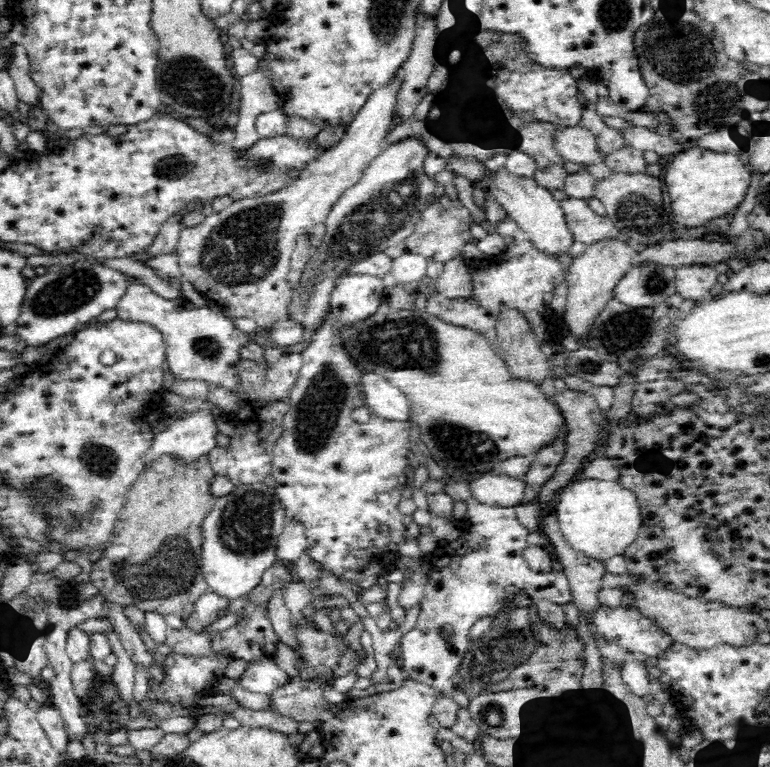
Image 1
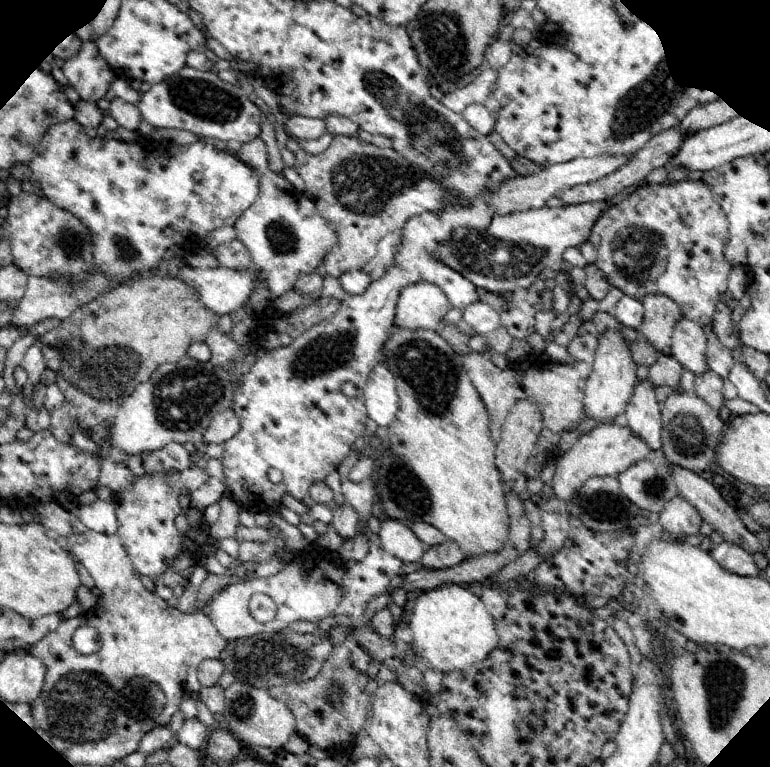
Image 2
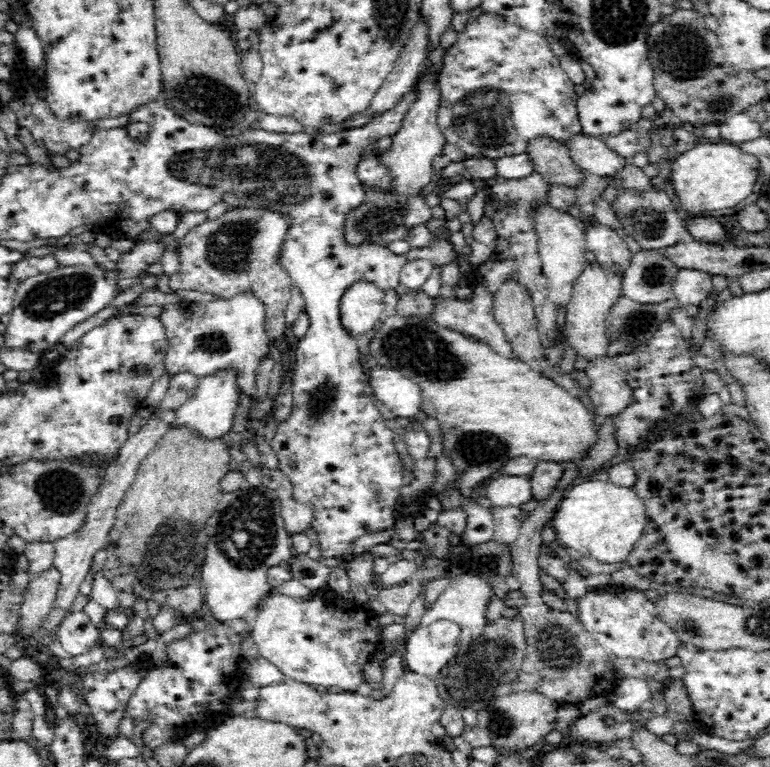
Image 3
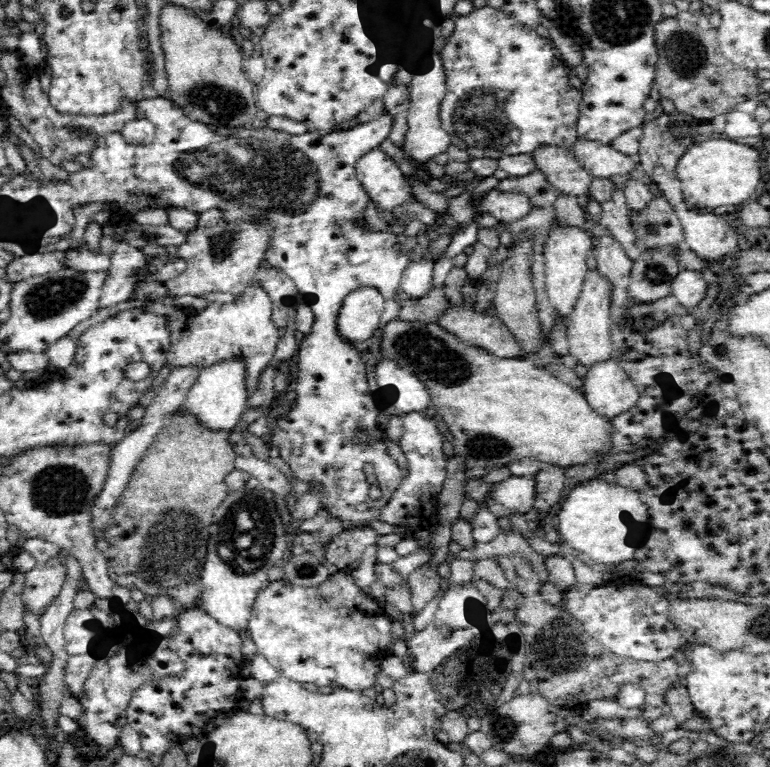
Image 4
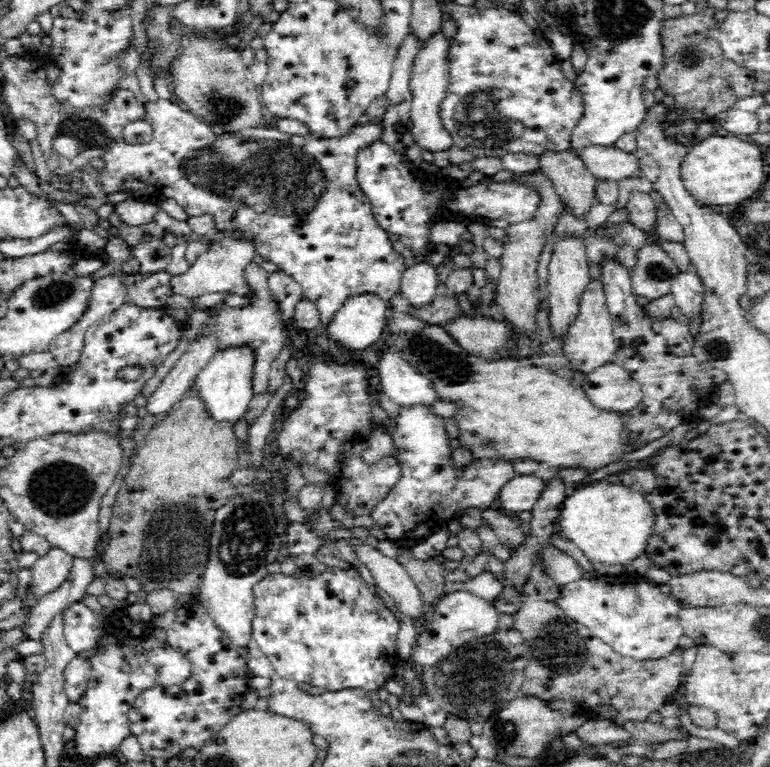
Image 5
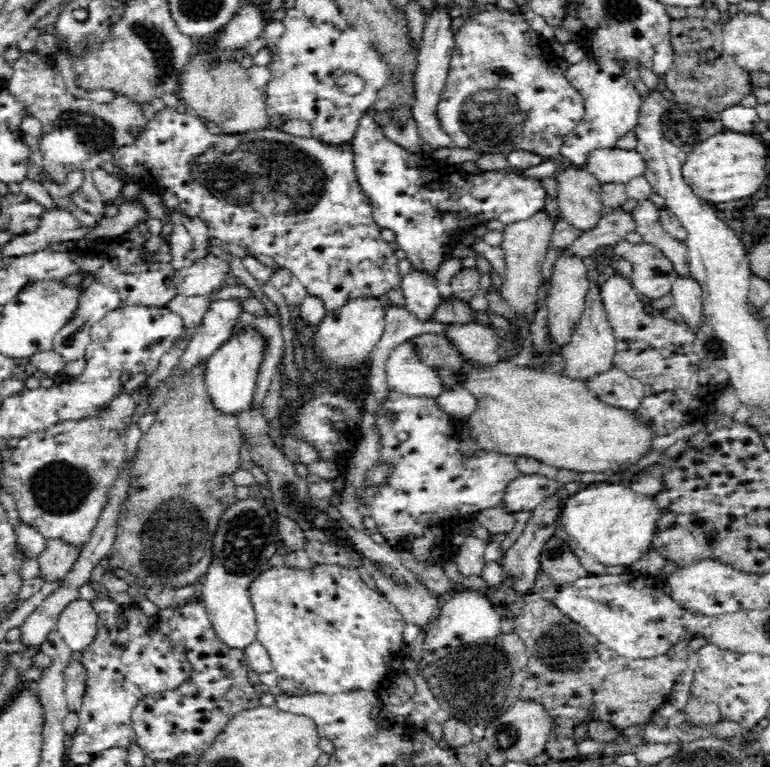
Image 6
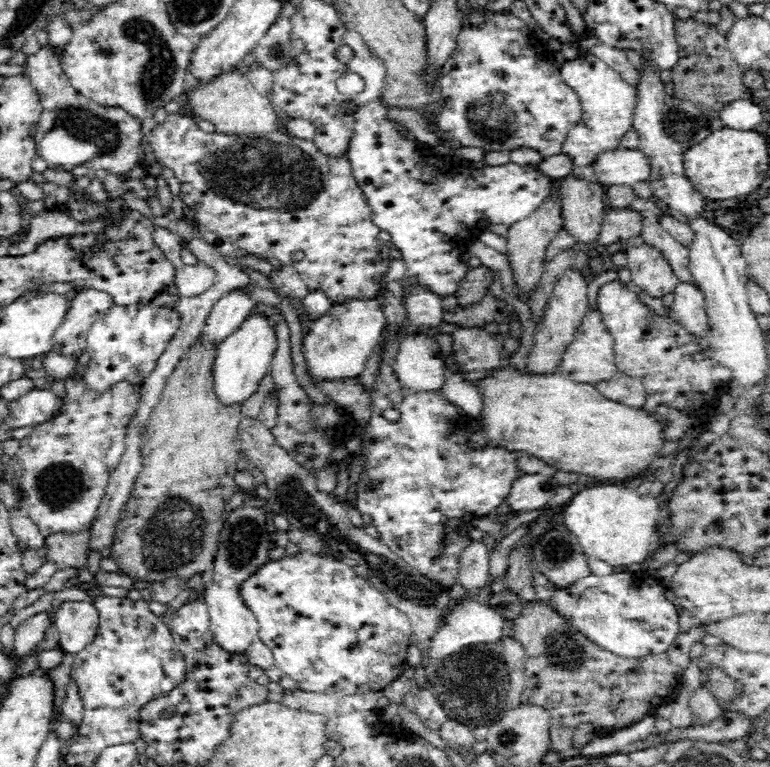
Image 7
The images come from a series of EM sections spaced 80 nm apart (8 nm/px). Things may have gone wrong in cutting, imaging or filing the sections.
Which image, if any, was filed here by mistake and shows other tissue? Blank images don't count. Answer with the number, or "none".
none

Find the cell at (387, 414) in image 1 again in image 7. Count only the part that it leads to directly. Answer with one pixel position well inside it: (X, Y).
(419, 367)

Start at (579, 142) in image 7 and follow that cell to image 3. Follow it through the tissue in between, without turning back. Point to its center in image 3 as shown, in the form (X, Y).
(606, 20)

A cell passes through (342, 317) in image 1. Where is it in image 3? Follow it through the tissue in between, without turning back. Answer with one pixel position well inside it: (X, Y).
(361, 307)

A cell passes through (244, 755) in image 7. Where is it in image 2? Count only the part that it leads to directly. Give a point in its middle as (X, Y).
(27, 572)

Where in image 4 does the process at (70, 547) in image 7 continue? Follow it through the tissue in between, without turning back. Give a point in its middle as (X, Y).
(42, 584)

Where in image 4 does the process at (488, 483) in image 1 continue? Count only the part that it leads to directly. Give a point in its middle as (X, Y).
(519, 493)

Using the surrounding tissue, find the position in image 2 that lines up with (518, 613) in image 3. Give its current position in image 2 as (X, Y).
(329, 643)

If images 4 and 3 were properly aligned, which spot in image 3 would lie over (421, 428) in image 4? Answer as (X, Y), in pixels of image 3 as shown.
(421, 428)

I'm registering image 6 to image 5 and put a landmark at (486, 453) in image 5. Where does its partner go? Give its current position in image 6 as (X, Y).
(486, 453)

